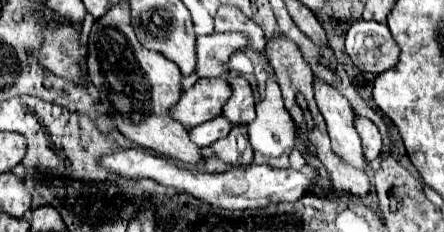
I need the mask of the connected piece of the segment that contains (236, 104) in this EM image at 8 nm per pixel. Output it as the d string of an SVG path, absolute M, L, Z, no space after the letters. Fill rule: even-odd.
M234 76L230 80L232 84L232 98L224 106L224 116L230 122L252 122L256 118L254 112L254 92L246 78Z

